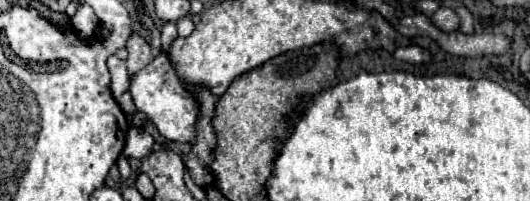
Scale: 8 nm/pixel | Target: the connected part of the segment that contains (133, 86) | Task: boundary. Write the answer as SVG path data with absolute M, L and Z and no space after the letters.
M166 23L164 29L162 29L162 37L164 37L162 53L154 61L150 61L144 69L130 75L128 93L132 95L136 111L146 115L148 123L156 125L156 129L162 137L166 137L170 141L192 143L194 141L194 123L196 123L196 115L198 115L198 105L194 103L194 97L182 87L172 63L168 61L168 57L164 53L168 49L168 37L178 37L176 23Z

